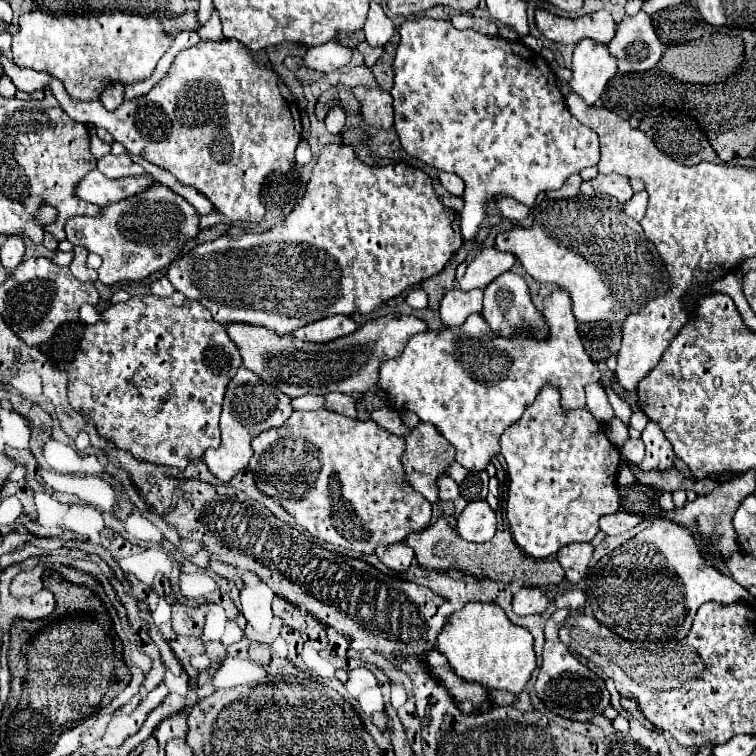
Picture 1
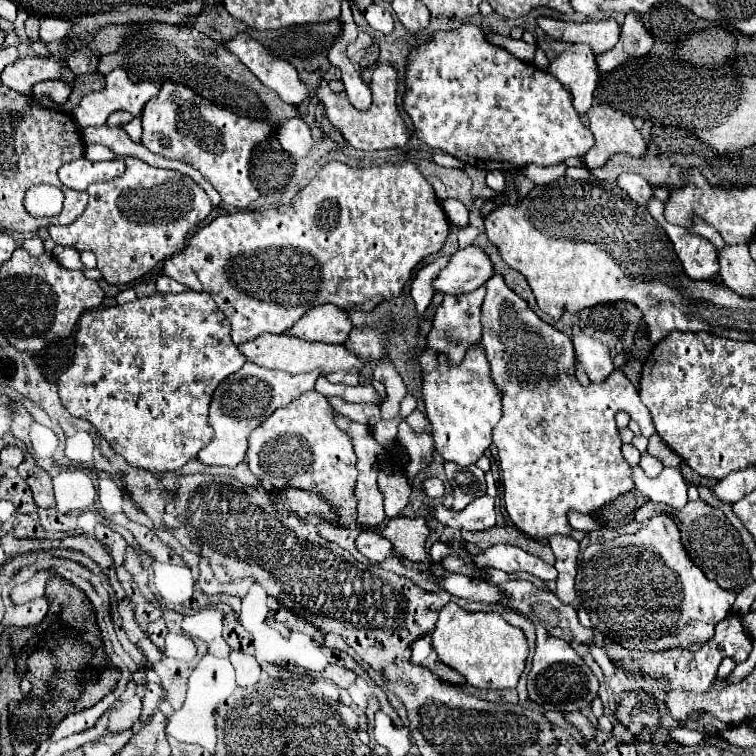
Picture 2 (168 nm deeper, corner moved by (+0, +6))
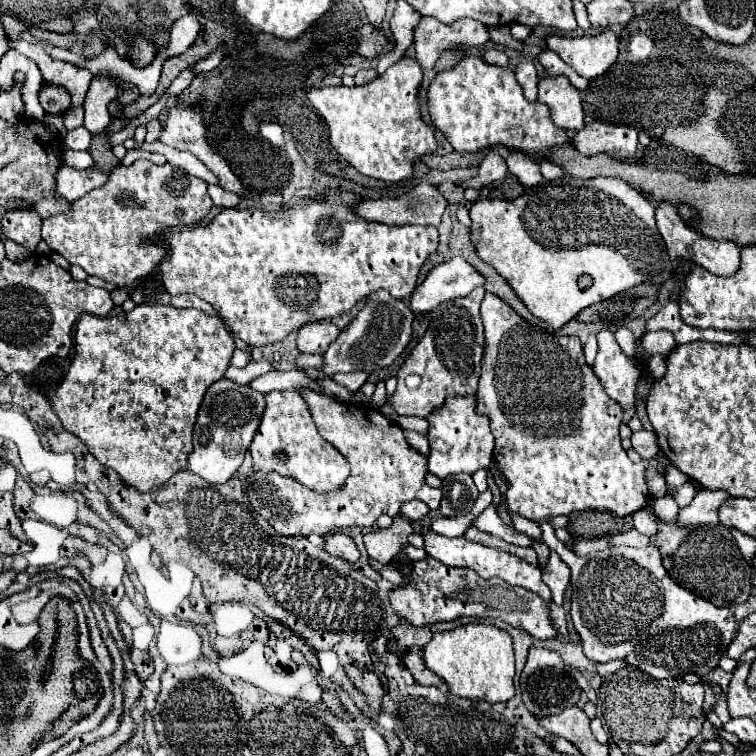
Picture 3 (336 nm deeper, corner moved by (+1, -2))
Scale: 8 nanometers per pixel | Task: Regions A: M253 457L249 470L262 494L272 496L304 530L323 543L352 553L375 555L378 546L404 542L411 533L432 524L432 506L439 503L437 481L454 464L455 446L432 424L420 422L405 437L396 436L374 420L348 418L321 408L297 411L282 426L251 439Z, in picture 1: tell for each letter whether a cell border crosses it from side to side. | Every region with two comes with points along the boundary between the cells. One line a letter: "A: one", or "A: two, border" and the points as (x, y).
A: two, border (405, 437), (405, 449), (401, 459), (405, 468), (406, 479), (432, 505)

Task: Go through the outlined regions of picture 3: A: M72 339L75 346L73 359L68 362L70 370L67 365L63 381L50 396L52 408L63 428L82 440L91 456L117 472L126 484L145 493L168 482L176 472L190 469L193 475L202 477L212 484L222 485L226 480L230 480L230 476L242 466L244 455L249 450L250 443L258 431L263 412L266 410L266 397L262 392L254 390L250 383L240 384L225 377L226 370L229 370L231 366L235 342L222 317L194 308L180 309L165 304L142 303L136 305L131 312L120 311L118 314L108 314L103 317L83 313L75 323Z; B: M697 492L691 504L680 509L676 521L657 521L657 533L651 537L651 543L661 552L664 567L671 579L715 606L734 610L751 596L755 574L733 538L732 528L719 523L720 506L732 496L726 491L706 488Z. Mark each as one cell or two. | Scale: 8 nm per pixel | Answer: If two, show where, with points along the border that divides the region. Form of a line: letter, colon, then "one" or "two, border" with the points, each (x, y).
A: two, border (224, 377), (215, 380), (202, 397), (192, 428), (192, 449), (187, 456), (187, 468)
B: two, border (675, 521), (688, 526), (719, 523)

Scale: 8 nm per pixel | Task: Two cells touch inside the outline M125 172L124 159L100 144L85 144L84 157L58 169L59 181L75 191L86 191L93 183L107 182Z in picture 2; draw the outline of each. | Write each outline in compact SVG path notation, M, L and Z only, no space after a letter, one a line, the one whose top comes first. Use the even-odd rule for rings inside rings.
M85 144L84 157L87 160L91 160L91 162L101 162L113 160L116 157L116 153L111 152L111 150L100 144Z
M81 157L71 162L66 162L58 169L59 181L67 188L75 191L86 191L93 183L107 182L125 172L124 159L115 157L113 160L91 162Z

